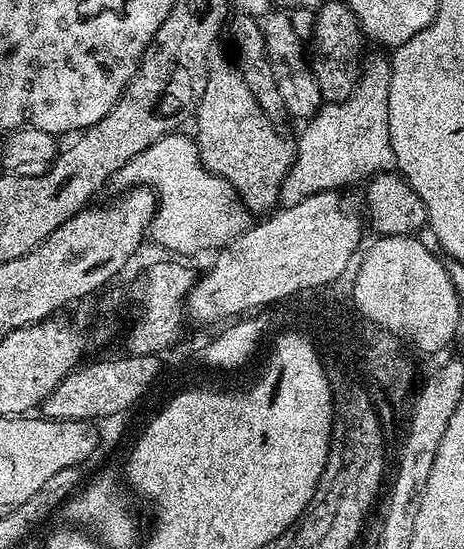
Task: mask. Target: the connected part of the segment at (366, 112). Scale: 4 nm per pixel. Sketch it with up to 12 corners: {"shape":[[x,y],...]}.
{"shape":[[390,59],[297,136],[284,205],[395,172]]}

